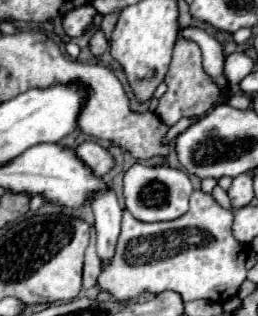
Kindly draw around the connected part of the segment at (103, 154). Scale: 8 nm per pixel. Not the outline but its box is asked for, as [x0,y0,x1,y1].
[76,142,114,176]

